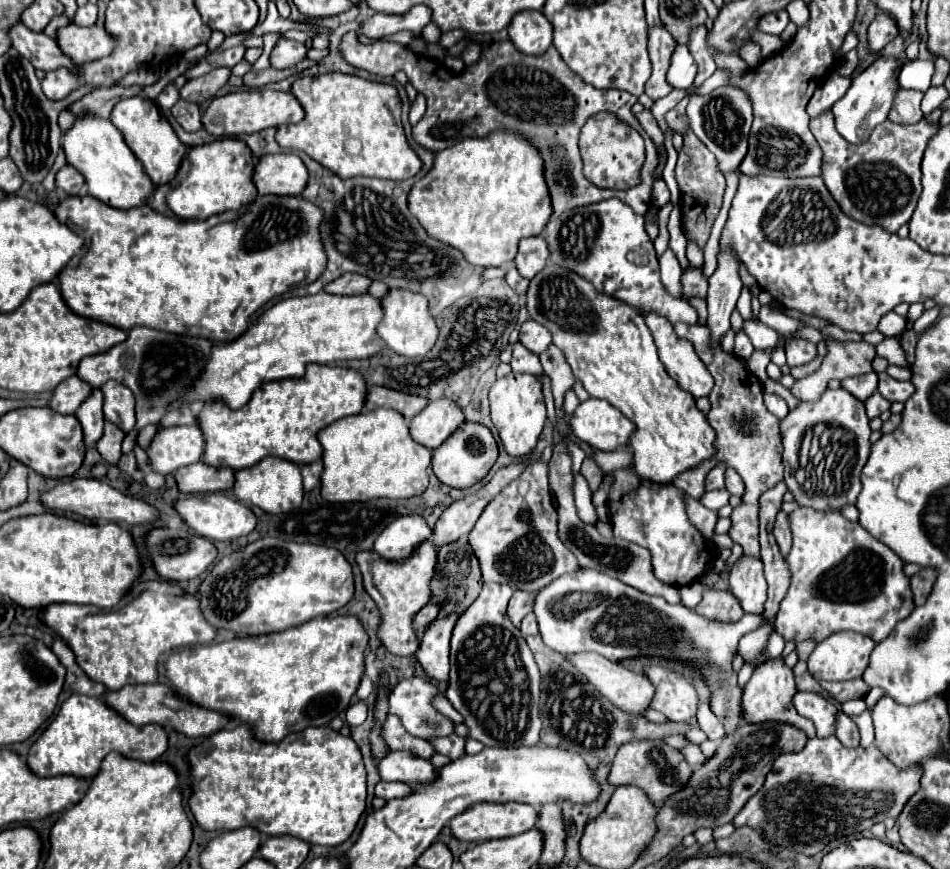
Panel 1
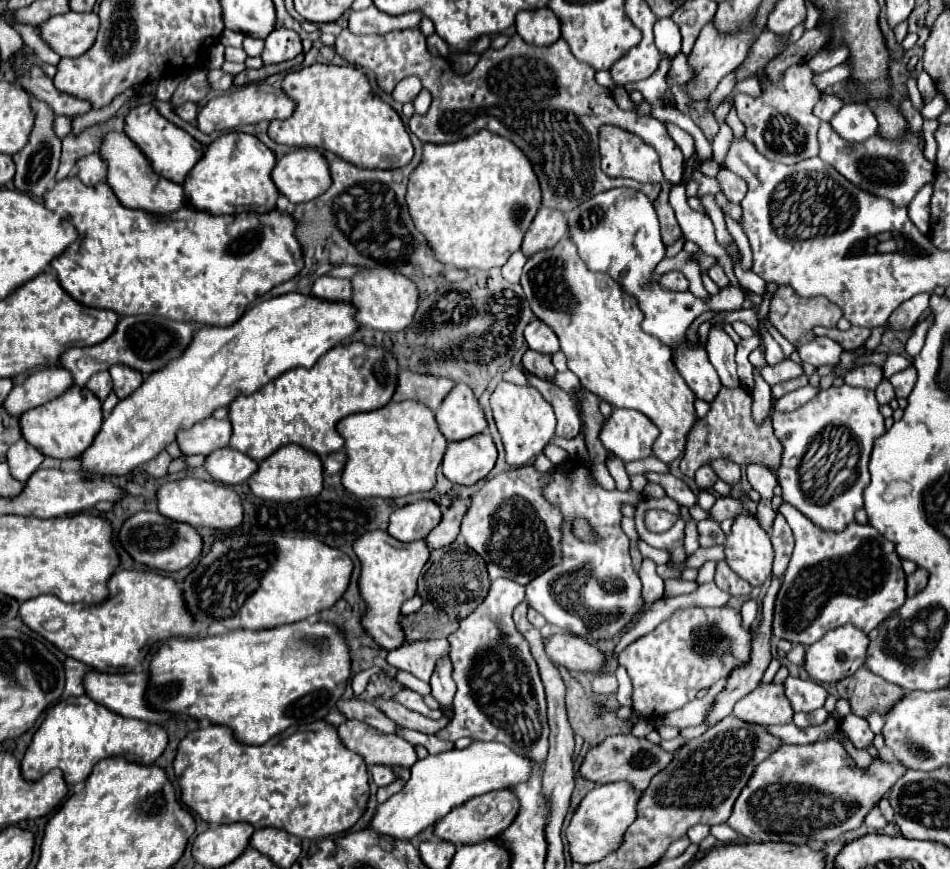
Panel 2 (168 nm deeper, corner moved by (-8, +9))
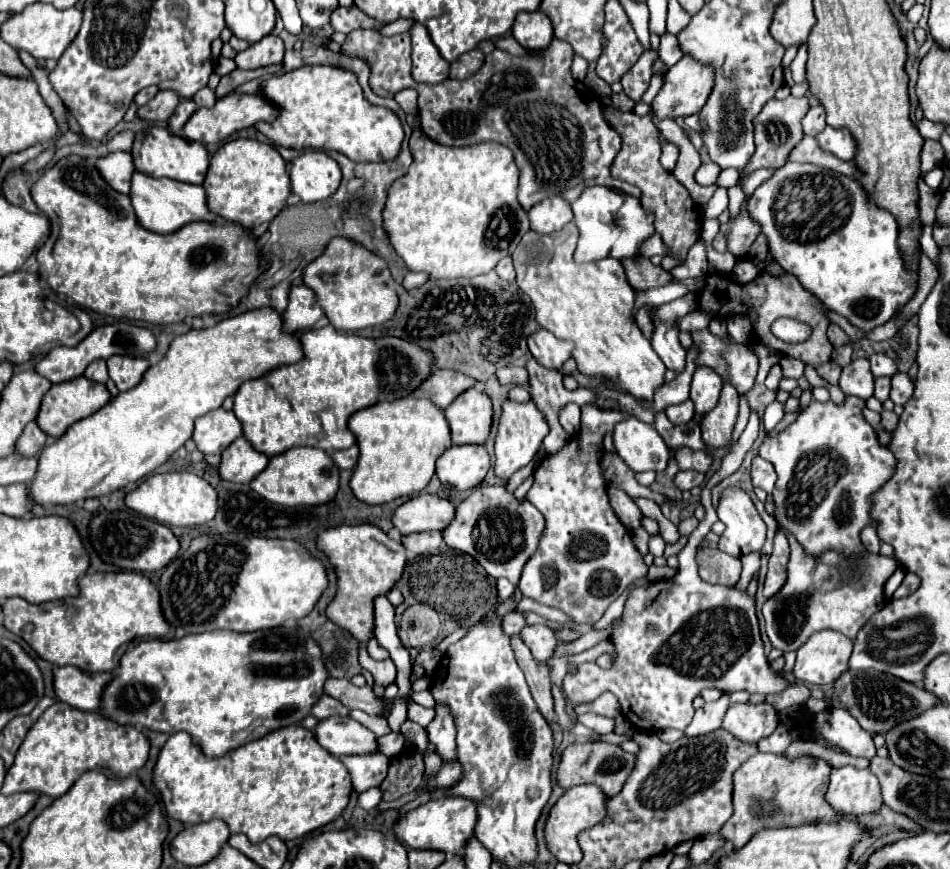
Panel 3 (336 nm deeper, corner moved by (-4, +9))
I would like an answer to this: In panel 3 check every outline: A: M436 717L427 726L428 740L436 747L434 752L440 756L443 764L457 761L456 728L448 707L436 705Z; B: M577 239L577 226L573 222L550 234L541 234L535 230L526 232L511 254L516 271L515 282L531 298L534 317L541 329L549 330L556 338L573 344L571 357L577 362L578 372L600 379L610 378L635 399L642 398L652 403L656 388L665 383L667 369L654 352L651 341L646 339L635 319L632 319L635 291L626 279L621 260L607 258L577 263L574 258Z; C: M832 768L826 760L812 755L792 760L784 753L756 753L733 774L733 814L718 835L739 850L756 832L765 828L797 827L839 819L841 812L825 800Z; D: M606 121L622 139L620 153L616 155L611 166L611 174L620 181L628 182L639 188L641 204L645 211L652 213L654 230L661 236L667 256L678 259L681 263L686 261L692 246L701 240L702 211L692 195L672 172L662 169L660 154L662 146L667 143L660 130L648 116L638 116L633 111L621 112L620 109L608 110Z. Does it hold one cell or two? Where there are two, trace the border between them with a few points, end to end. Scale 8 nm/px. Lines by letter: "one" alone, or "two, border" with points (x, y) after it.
A: one
B: one
C: one
D: one

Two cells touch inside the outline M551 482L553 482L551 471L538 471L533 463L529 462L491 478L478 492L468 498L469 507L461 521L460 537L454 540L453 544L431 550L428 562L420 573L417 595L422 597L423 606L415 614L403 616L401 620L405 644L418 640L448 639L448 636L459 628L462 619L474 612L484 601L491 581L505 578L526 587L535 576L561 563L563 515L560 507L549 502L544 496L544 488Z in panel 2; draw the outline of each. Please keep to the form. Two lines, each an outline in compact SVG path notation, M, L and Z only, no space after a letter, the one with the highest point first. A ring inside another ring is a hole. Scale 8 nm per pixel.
M529 462L524 466L512 467L491 478L478 492L468 498L469 507L461 521L460 536L469 548L473 548L485 560L490 581L505 578L526 587L535 576L561 563L563 515L560 507L549 502L544 496L544 488L551 482L553 482L551 471L538 471L533 463Z
M461 536L453 544L431 550L417 585L417 595L422 597L423 606L415 614L403 616L401 620L405 644L418 640L448 639L459 628L462 619L484 601L490 584L485 560L469 548Z

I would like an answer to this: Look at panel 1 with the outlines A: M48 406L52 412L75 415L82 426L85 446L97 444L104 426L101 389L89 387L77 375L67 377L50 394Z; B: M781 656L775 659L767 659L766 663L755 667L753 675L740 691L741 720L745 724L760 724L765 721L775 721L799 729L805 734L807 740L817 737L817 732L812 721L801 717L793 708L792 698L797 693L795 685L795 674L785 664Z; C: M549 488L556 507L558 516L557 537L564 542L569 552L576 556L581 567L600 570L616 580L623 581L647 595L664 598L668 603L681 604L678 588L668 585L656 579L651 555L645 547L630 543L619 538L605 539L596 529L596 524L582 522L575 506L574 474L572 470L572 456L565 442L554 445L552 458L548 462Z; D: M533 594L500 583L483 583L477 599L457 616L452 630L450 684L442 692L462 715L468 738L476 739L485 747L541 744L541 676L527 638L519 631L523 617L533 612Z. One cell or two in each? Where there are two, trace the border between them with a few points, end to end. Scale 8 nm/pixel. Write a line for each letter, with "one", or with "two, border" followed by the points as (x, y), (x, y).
A: two, border (92, 387), (79, 404), (75, 414)
B: one
C: one
D: two, border (513, 590), (507, 602), (506, 616), (518, 628)

